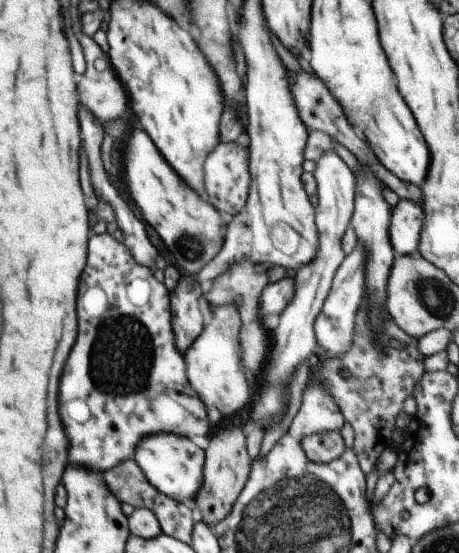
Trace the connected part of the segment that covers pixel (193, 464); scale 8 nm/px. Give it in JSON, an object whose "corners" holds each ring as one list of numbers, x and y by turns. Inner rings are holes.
{"corners":[[173,433,145,435,133,453,134,460,157,491,179,502,197,497,203,485,204,450,190,438]]}

